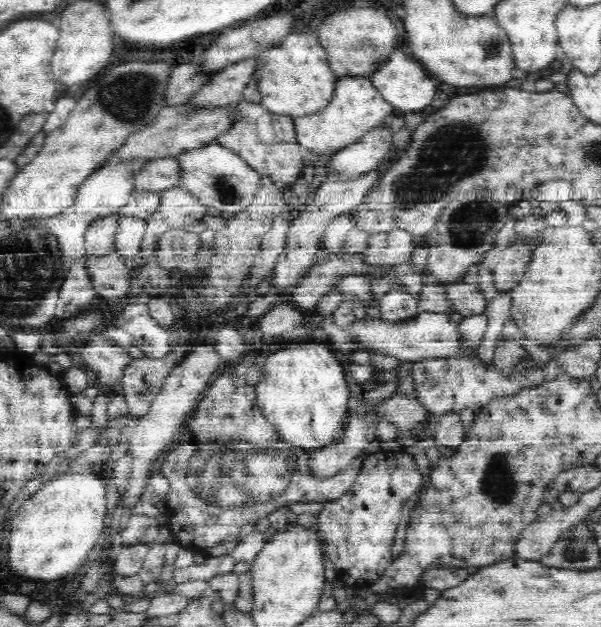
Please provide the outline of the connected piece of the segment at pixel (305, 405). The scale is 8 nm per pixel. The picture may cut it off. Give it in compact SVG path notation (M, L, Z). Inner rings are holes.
M312 340L300 342L294 348L278 349L266 356L260 380L255 385L257 401L269 423L278 429L280 438L294 448L302 448L306 452L318 450L320 447L336 443L340 440L338 432L345 424L348 414L348 402L353 382L347 374L346 366L342 365L334 355L333 348L326 343Z

